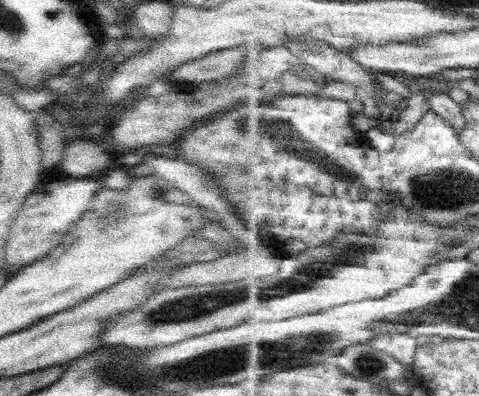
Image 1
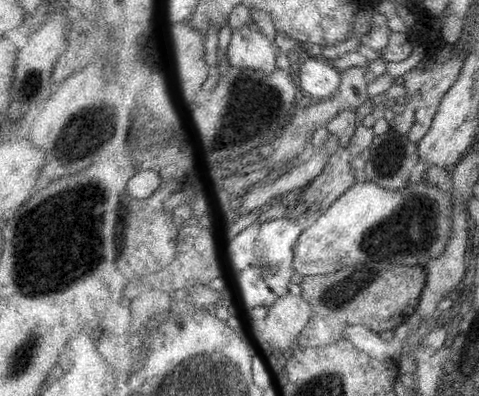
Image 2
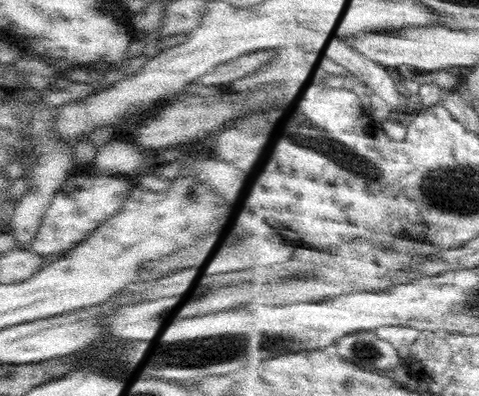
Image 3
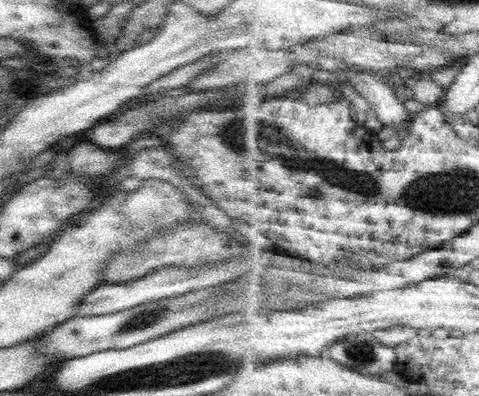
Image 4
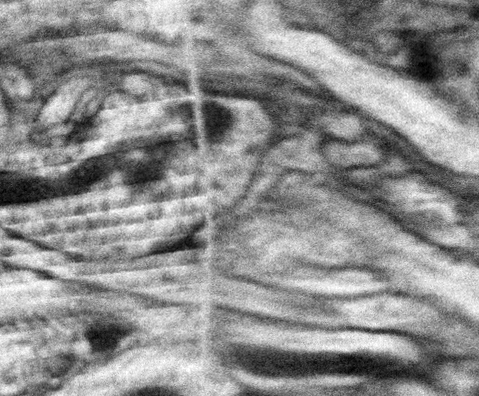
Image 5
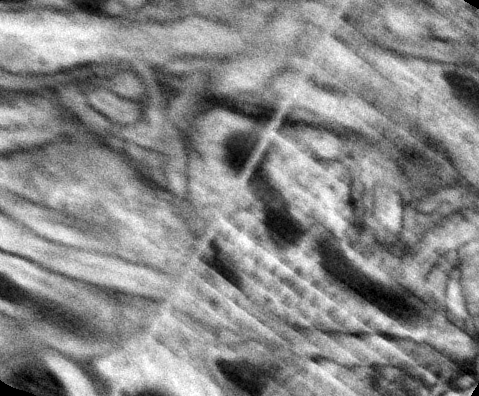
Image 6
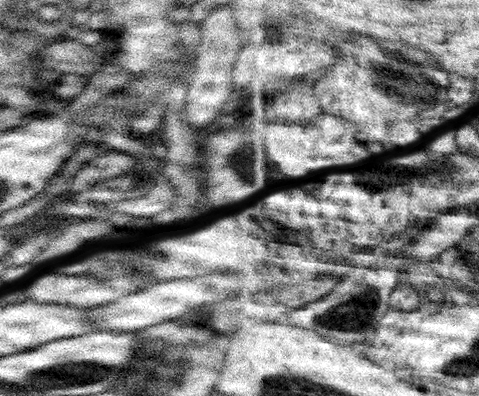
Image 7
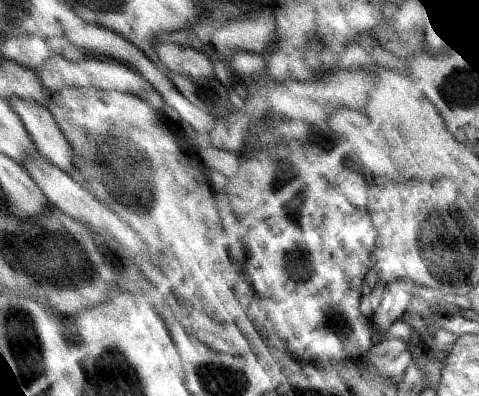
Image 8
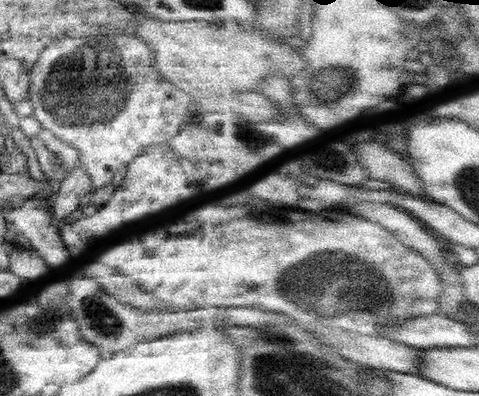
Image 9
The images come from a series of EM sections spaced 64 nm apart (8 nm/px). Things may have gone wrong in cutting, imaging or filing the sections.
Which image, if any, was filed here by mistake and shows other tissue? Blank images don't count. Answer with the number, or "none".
2

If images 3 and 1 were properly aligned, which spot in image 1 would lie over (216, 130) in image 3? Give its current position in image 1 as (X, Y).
(177, 131)

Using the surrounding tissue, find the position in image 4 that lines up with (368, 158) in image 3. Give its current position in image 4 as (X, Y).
(360, 172)

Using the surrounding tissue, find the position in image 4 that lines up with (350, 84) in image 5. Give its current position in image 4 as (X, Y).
(103, 98)

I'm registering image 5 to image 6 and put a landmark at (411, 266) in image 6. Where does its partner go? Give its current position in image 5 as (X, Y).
(4, 151)

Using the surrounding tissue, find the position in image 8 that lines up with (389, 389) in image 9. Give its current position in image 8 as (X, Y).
(9, 185)

